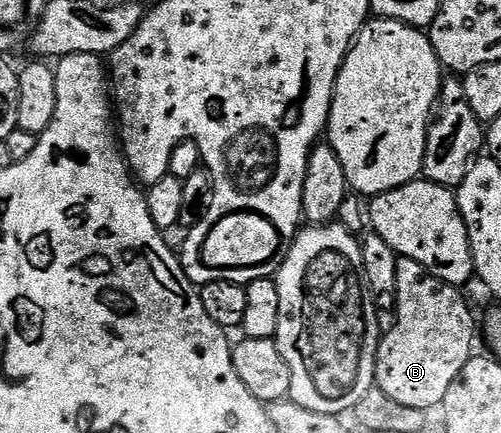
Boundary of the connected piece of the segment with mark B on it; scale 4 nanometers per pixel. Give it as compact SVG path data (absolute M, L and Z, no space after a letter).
M398 257L395 295L397 323L390 330L388 327L381 341L377 343L376 389L387 392L391 400L396 400L406 408L419 408L429 412L432 411L432 406L440 407L447 396L447 388L455 384L455 376L463 372L463 364L467 364L467 360L475 354L473 322L469 319L468 305L470 306L470 303L466 295L458 287L447 284L442 278L436 278L423 268L423 264L410 258Z

